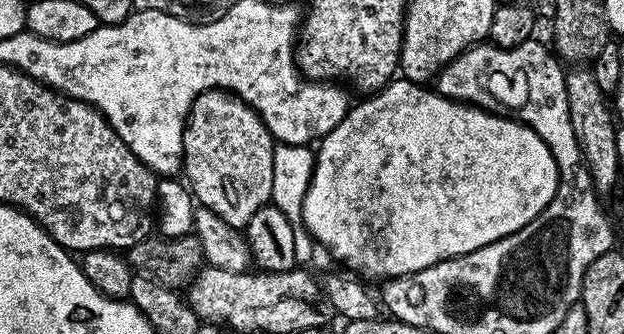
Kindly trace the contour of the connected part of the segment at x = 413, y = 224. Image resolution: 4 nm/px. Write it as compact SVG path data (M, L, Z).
M394 79L382 89L378 89L376 93L361 100L365 101L359 102L358 105L356 102L345 114L339 127L335 127L327 136L321 138L316 146L311 183L303 199L303 219L314 242L320 248L322 245L323 248L329 249L330 255L335 260L342 261L349 268L346 270L365 279L370 279L369 277L381 277L380 279L410 277L412 273L423 271L435 263L452 257L462 257L479 247L487 247L527 227L531 219L535 219L545 210L547 203L555 200L559 180L555 159L547 143L543 143L543 139L539 139L539 135L535 135L535 131L521 121L514 121L508 115L488 113L486 109L466 105L464 101L453 101L432 88L404 79Z

